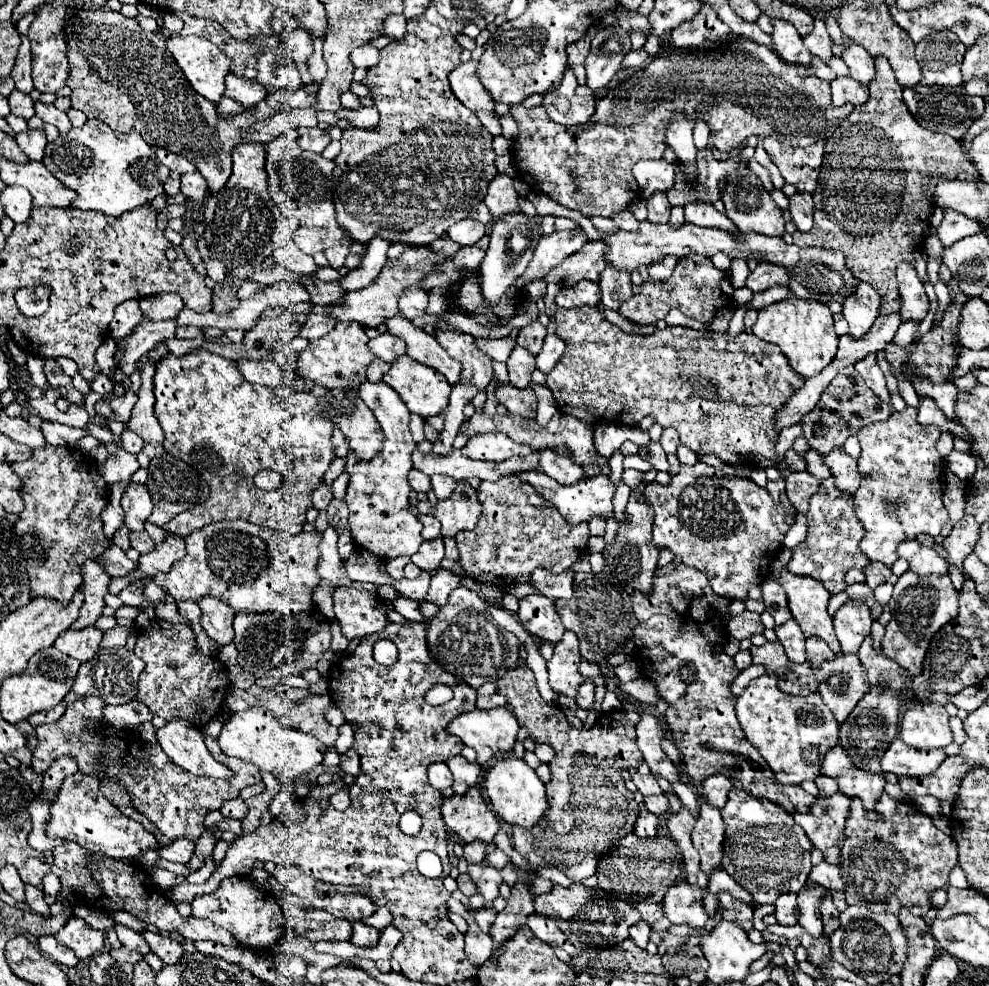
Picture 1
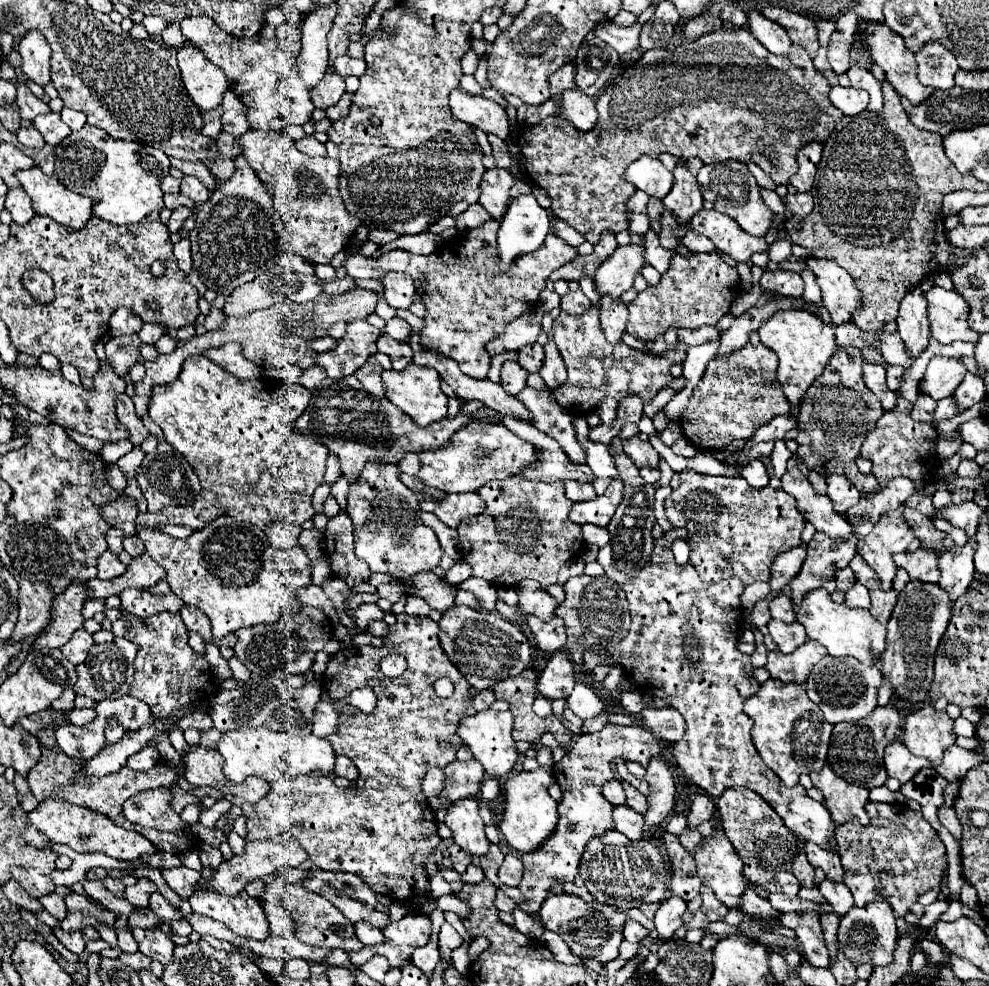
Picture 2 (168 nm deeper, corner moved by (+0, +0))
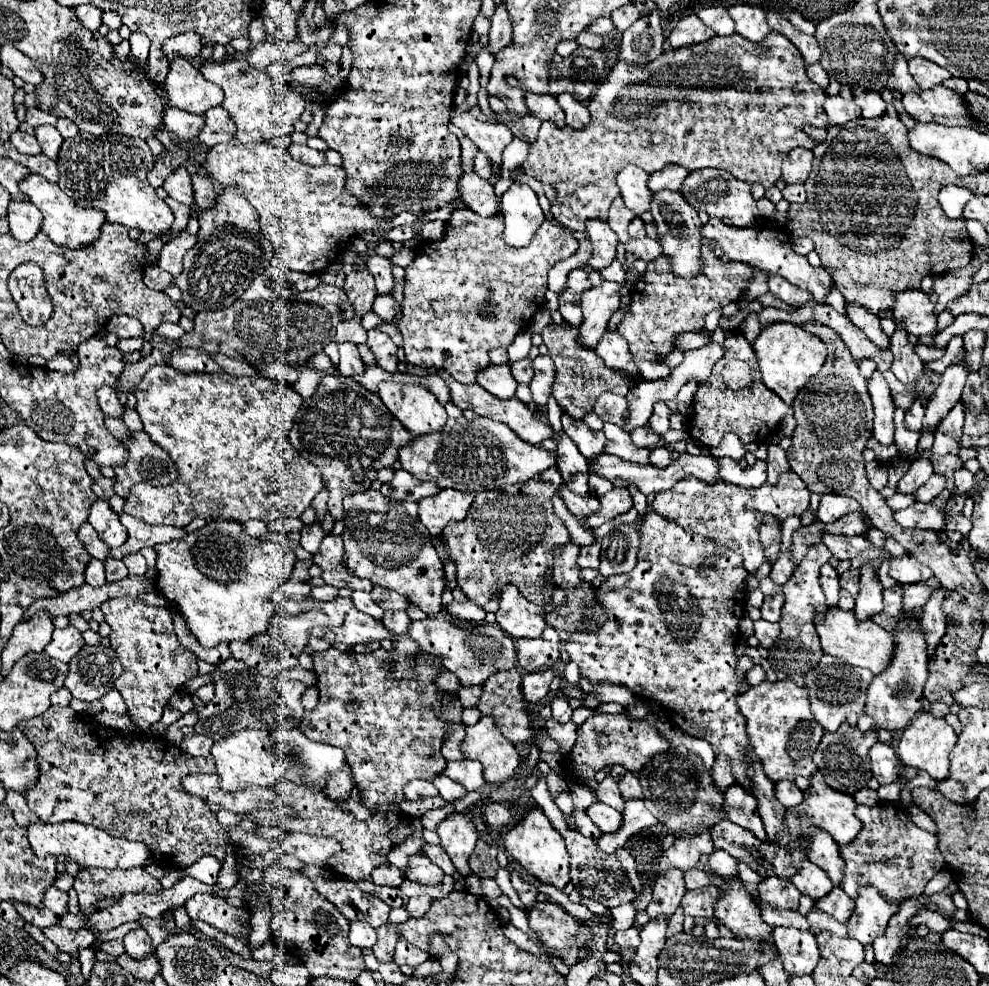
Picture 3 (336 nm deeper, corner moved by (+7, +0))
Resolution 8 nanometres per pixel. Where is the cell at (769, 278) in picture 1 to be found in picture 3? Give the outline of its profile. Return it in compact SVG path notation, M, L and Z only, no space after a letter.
M777 275L769 277L769 291L793 307L801 307L813 299L813 295L809 291L799 289L799 287L791 285L789 281L785 281L785 277L777 277Z

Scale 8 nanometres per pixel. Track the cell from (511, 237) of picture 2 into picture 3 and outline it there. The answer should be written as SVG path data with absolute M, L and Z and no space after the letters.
M511 183L511 187L501 197L501 209L505 217L505 243L513 247L525 247L539 225L545 221L545 215L539 207L537 195L529 185Z

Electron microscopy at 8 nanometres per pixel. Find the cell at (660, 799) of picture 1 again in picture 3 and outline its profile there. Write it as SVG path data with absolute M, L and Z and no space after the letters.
M607 775L599 785L595 785L593 791L595 791L595 795L597 795L597 799L599 799L601 803L607 803L607 805L615 807L617 811L619 811L621 807L625 807L625 801L621 801L621 795L619 795L617 783L613 781L611 775Z

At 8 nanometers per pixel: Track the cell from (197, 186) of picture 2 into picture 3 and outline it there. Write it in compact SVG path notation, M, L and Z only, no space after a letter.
M177 169L177 173L173 173L171 177L165 179L163 189L167 191L167 195L183 205L195 205L193 201L193 185L191 185L191 177L185 169Z

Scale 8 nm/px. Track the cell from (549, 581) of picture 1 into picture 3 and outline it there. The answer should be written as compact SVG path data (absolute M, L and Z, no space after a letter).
M505 585L499 599L499 611L495 613L496 622L513 639L539 637L545 629L543 607L527 601L515 585Z

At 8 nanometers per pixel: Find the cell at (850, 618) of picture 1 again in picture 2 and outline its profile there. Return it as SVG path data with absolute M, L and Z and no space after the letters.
M856 583L852 589L846 591L846 607L862 607L862 609L870 609L870 595L868 589L862 583Z

